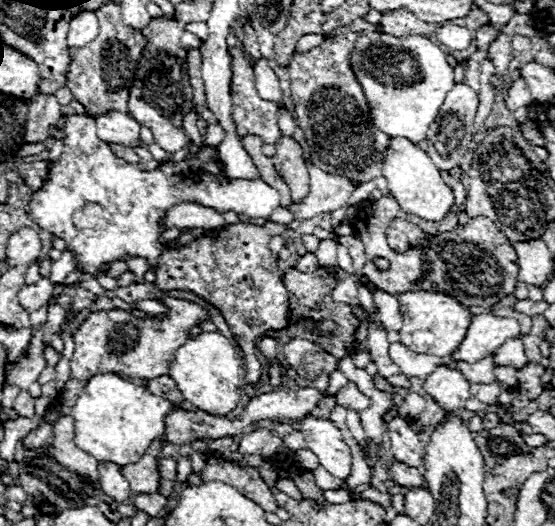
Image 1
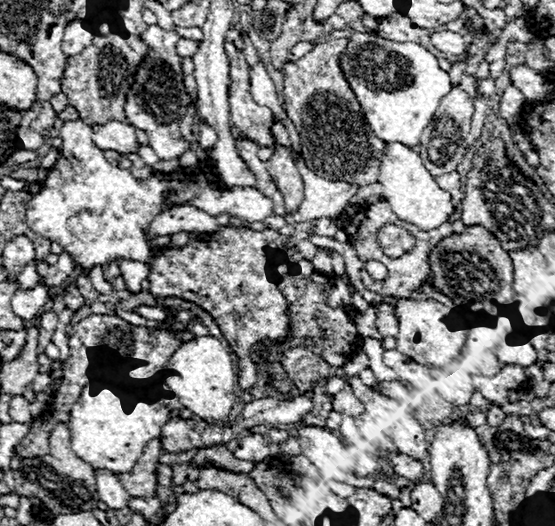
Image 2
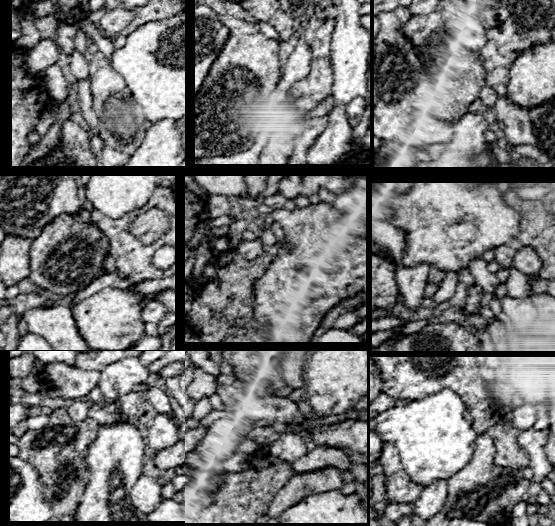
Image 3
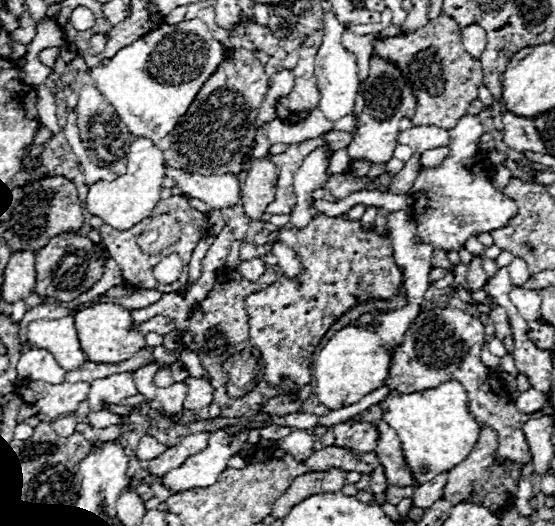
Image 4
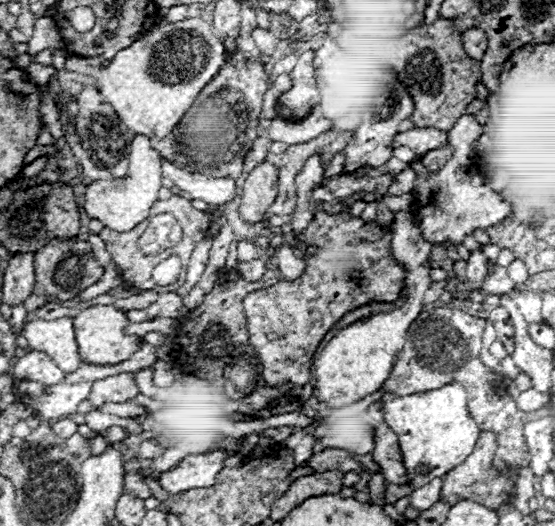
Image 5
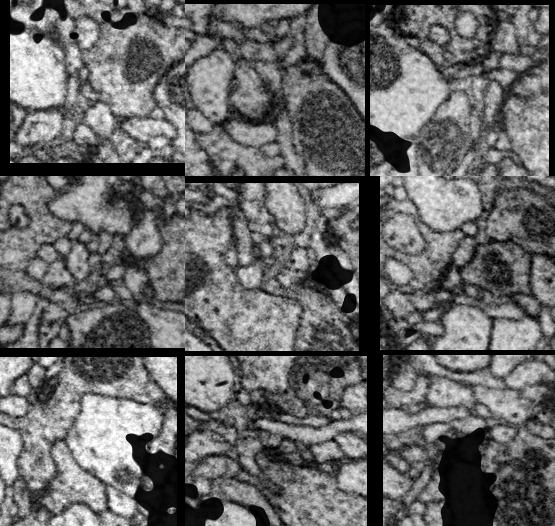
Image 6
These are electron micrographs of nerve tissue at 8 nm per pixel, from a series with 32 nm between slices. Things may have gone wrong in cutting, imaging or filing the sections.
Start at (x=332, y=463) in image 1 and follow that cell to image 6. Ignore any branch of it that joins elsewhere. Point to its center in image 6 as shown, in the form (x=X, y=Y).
(x=361, y=477)

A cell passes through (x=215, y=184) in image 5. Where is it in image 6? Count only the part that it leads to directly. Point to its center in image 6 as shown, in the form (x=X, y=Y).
(x=347, y=192)

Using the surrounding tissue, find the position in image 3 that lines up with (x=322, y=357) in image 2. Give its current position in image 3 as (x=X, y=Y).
(x=225, y=336)

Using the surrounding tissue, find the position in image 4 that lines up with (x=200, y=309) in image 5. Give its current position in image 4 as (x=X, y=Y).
(x=200, y=309)

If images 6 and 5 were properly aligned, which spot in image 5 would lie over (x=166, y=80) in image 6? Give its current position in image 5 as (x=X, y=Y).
(x=397, y=93)

